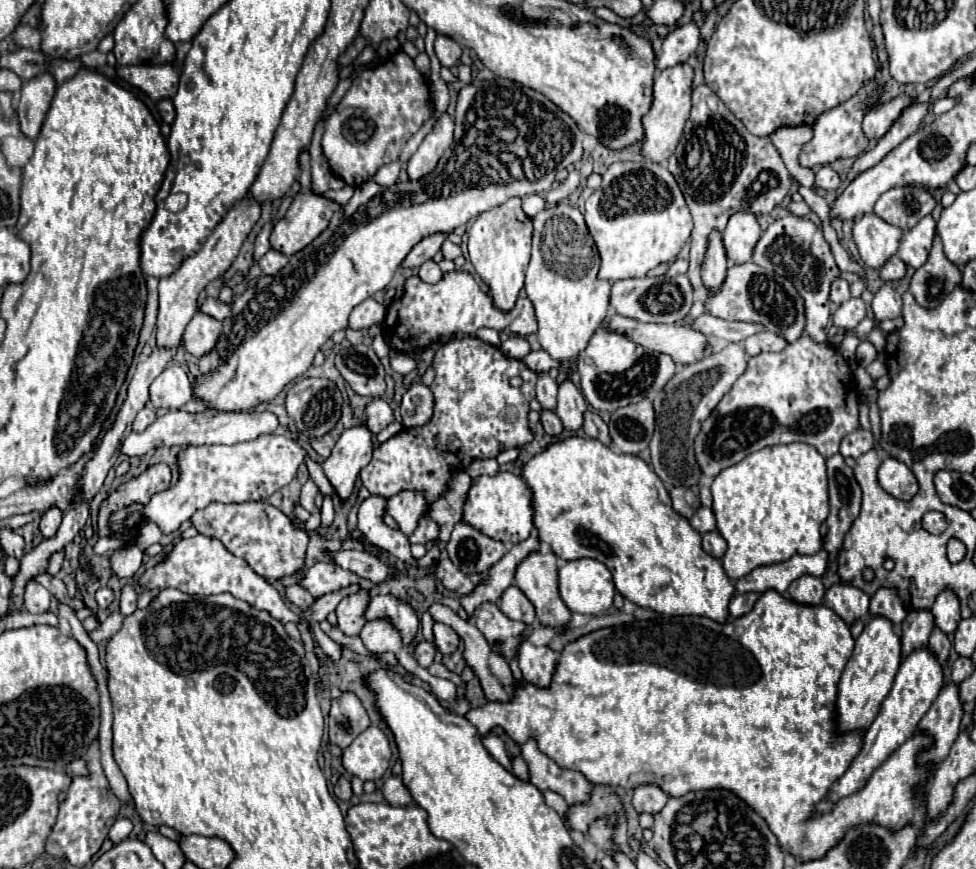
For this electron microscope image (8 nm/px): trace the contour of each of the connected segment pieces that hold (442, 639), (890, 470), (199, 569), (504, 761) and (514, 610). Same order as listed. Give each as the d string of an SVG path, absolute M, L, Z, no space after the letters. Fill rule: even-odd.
M437 621L433 623L433 639L435 639L435 647L445 655L451 655L459 645L457 633L449 625Z
M887 457L881 461L877 469L877 481L879 485L897 499L911 499L917 493L917 479L909 471L909 467L893 457Z
M197 533L191 539L177 541L173 545L173 549L163 557L163 561L155 563L153 567L147 567L133 583L129 583L121 589L121 613L123 615L131 615L137 609L137 591L135 591L137 585L145 587L145 589L173 587L173 589L179 589L189 595L219 595L219 593L227 591L233 597L247 601L251 607L269 611L279 621L293 621L301 633L301 641L303 641L306 657L311 665L313 679L317 683L321 683L318 675L319 662L317 657L313 655L313 639L311 639L311 633L307 631L305 623L301 621L301 617L295 615L293 611L289 611L287 605L281 601L279 591L275 587L271 587L261 575L257 575L243 559L239 559L231 551L227 551L227 547L219 539Z
M496 735L482 736L482 743L496 761L501 763L509 772L512 772L511 760L507 755L504 741Z
M515 585L507 587L499 599L499 609L515 621L533 623L535 621L535 607L533 603L523 595L523 591Z

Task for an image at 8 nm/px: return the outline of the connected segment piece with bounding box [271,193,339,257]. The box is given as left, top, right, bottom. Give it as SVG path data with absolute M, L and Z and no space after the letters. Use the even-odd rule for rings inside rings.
M297 193L285 217L271 231L271 247L287 257L301 251L301 247L307 247L329 225L337 209L337 203L317 193Z

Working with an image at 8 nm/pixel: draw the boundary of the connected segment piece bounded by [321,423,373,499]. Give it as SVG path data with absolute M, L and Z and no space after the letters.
M363 423L343 431L331 457L327 457L321 463L325 475L335 487L335 493L341 499L347 499L351 495L359 471L371 461L371 453L373 453L373 433Z

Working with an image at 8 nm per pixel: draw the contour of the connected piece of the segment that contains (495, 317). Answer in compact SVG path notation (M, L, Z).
M457 269L443 273L441 281L433 285L423 283L417 275L405 279L403 295L387 307L387 315L383 319L383 335L389 347L407 355L431 347L433 343L447 341L455 335L475 335L475 331L481 327L491 327L515 335L531 335L537 331L537 319L527 297L519 297L511 311L501 311L493 305L491 295L483 293L467 271Z

